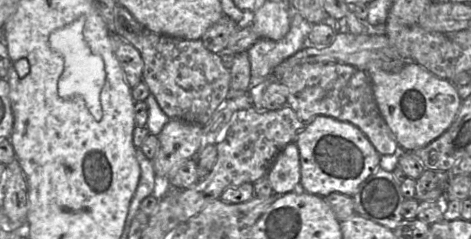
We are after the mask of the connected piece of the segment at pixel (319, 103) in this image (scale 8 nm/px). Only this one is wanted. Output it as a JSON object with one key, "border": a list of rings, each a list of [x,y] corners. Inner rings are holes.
{"border":[[[304,63],[284,73],[280,82],[288,90],[287,105],[295,111],[297,117],[302,122],[308,123],[316,116],[329,116],[357,126],[380,155],[398,155],[399,150],[401,150],[378,109],[373,93],[372,81],[365,71],[347,64]]]}

